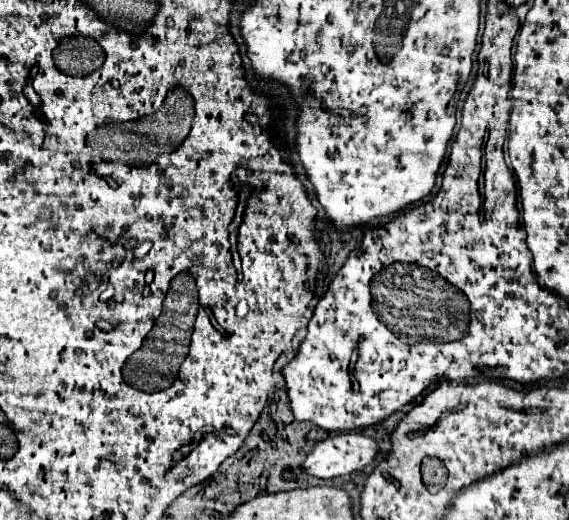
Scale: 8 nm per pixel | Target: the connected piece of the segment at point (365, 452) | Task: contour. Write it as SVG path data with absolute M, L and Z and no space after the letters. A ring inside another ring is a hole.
M344 432L318 442L306 456L302 468L318 478L336 478L372 464L378 450L374 438L358 432Z

